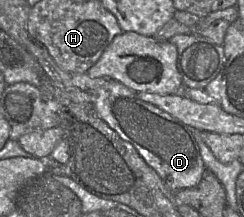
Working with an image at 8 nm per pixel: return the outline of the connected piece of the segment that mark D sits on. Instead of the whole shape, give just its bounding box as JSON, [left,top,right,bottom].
[88,79,207,193]

